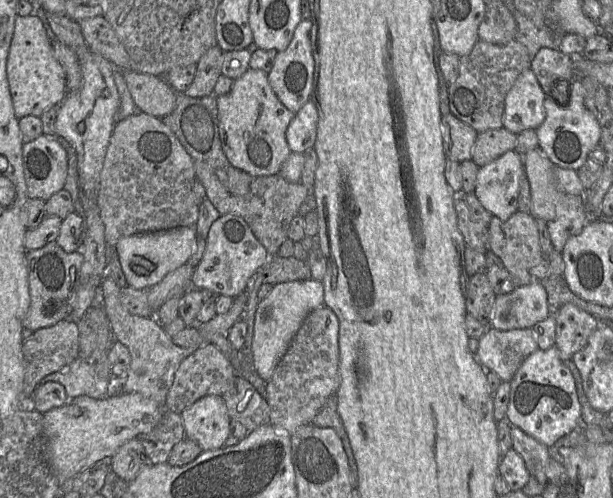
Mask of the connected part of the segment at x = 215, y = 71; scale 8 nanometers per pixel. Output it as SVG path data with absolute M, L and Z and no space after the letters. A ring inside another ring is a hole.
M218 45L209 48L196 64L196 74L184 92L190 97L214 95L214 87L221 74L223 51Z

